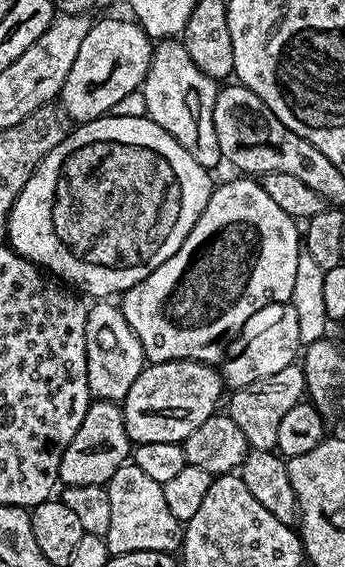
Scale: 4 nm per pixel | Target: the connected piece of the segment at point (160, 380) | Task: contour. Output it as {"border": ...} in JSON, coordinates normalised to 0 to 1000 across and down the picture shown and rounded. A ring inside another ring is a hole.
{"border":[[[562,631],[423,644],[368,691],[351,732],[377,781],[530,781],[588,741],[632,728],[629,707],[646,690],[643,661],[626,644],[571,638]]]}

